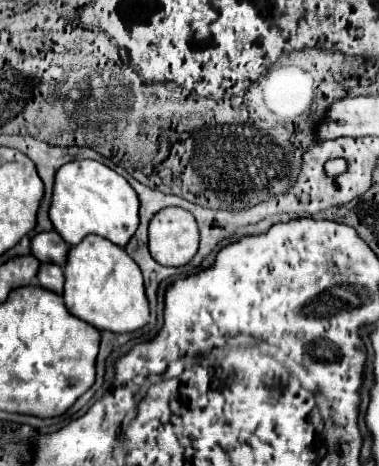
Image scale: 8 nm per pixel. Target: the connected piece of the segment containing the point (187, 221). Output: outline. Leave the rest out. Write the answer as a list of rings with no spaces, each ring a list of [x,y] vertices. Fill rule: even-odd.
[[[167,207],[149,223],[149,251],[161,265],[187,265],[199,247],[197,221],[185,209]]]

